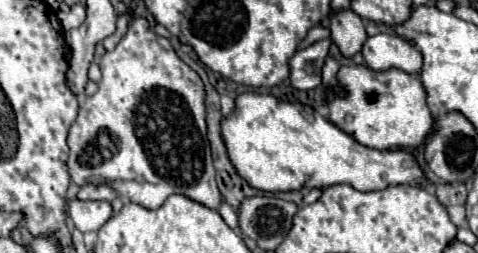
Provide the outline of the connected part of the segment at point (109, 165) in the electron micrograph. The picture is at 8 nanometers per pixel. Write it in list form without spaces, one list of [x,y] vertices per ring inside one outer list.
[[[142,16],[132,18],[132,24],[118,46],[102,56],[100,70],[102,80],[98,82],[98,92],[82,100],[78,118],[68,132],[68,170],[72,182],[78,186],[88,182],[106,182],[120,196],[126,196],[150,210],[160,208],[170,194],[190,196],[192,200],[216,210],[222,202],[222,196],[216,186],[216,172],[206,136],[206,90],[202,78],[184,60],[178,58],[170,40],[158,36],[152,30],[148,18]]]

